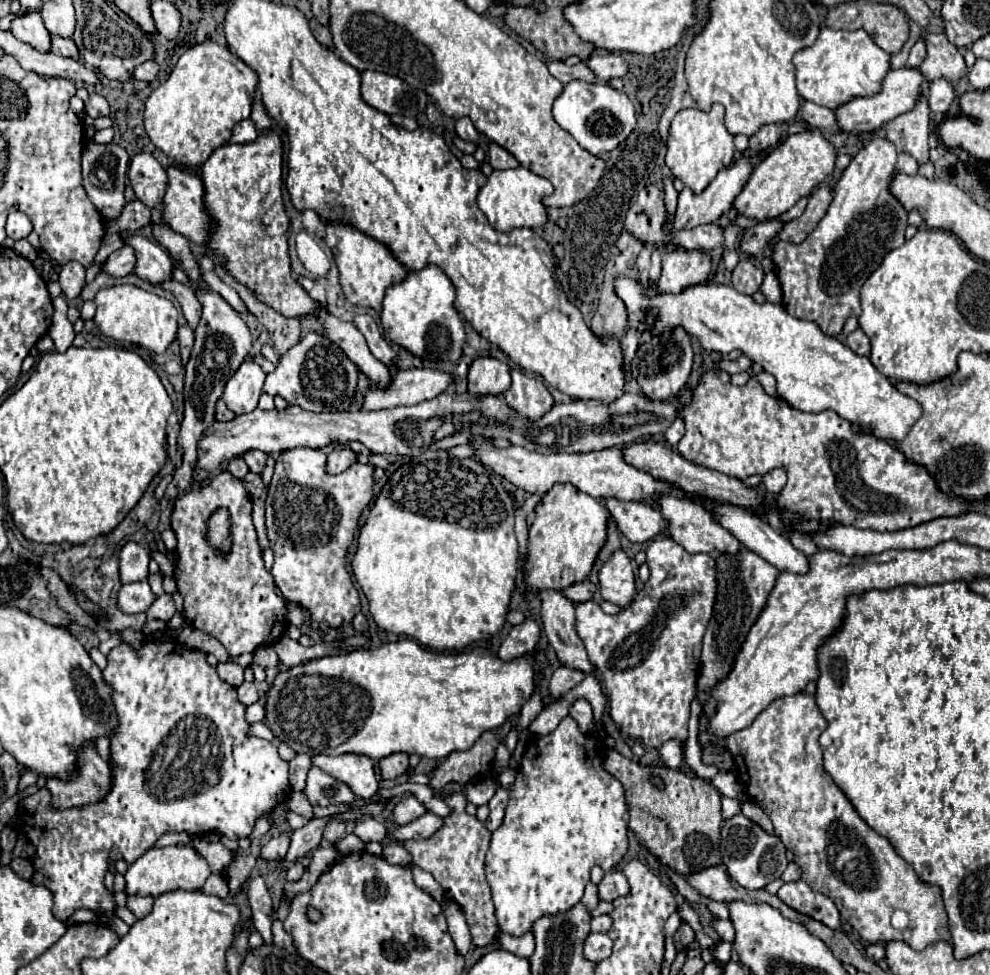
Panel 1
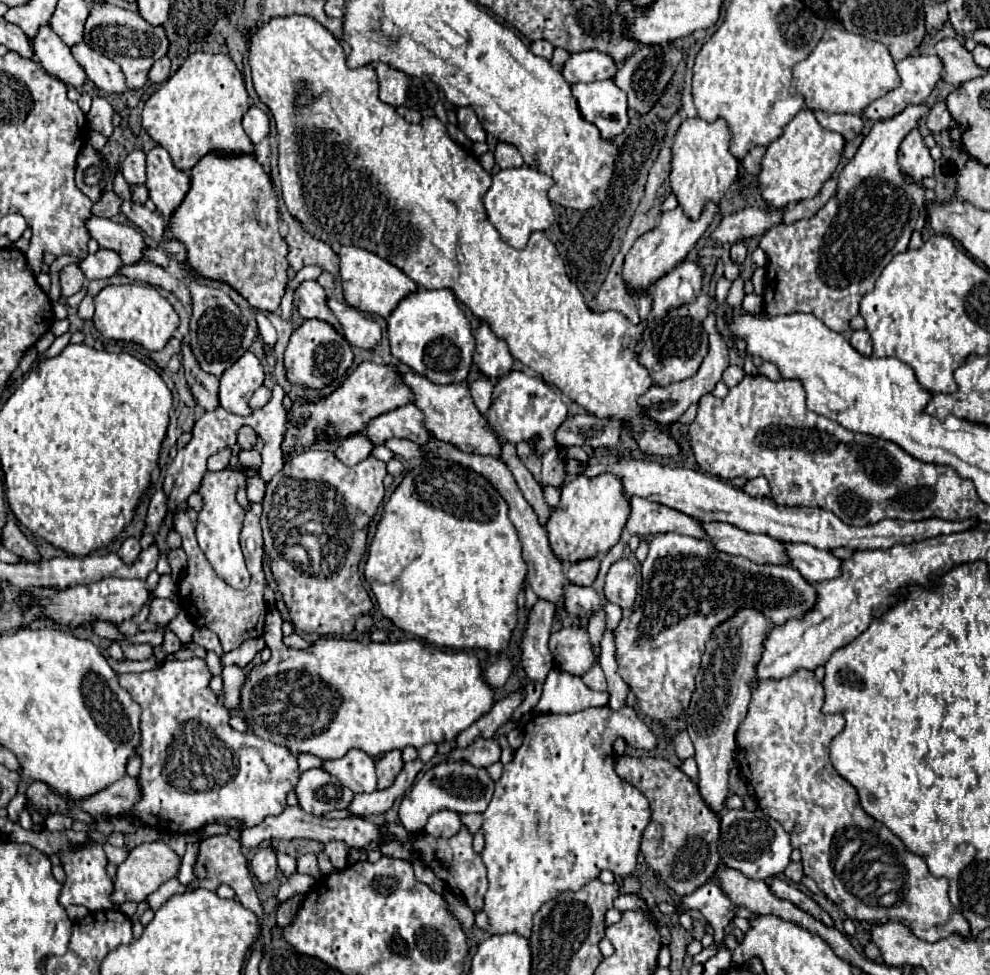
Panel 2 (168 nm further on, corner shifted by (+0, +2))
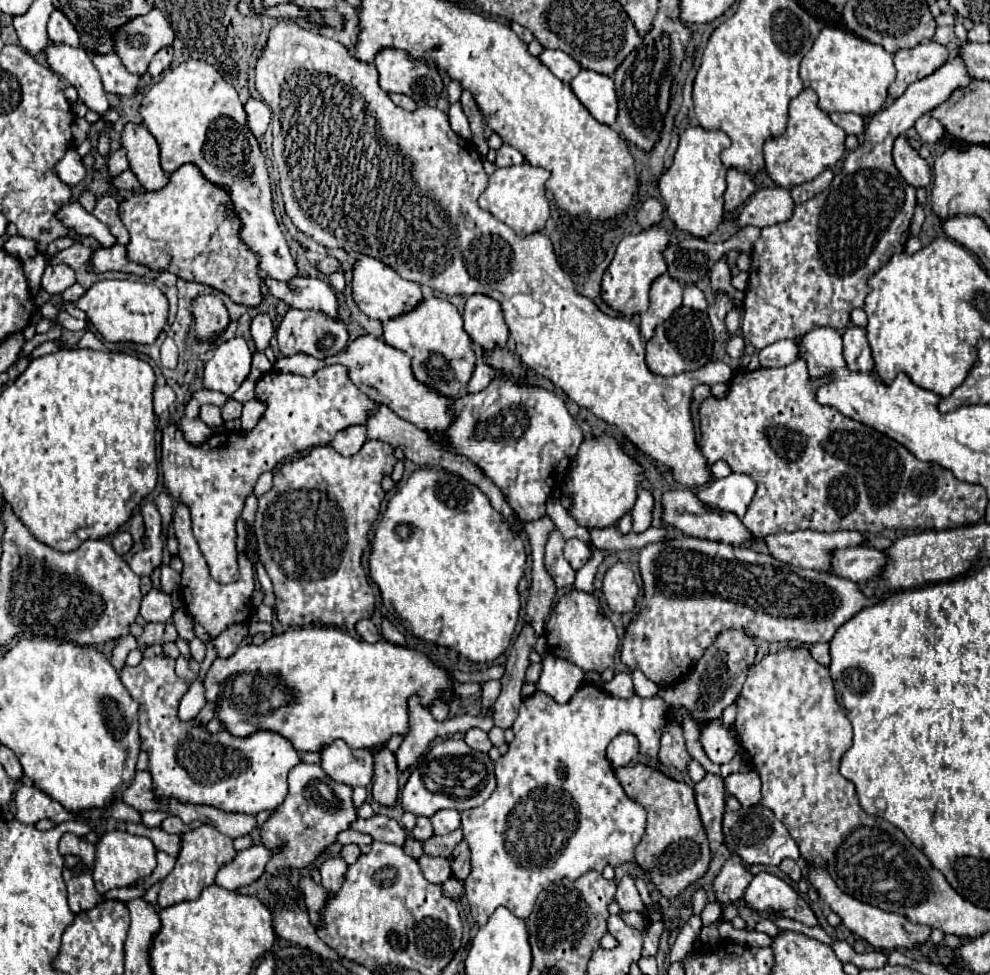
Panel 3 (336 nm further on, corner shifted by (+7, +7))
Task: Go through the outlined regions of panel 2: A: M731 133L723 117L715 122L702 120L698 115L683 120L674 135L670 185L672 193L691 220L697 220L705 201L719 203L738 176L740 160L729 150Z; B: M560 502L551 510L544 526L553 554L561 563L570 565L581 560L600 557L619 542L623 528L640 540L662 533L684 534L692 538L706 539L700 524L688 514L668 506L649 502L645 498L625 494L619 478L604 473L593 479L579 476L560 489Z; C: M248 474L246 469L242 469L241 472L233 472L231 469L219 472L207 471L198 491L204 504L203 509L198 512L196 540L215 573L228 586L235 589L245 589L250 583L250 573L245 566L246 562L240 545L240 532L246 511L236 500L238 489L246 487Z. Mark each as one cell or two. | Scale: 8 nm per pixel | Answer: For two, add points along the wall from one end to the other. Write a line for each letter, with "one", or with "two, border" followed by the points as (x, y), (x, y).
A: one
B: two, border (628, 497), (629, 512), (624, 527)
C: one

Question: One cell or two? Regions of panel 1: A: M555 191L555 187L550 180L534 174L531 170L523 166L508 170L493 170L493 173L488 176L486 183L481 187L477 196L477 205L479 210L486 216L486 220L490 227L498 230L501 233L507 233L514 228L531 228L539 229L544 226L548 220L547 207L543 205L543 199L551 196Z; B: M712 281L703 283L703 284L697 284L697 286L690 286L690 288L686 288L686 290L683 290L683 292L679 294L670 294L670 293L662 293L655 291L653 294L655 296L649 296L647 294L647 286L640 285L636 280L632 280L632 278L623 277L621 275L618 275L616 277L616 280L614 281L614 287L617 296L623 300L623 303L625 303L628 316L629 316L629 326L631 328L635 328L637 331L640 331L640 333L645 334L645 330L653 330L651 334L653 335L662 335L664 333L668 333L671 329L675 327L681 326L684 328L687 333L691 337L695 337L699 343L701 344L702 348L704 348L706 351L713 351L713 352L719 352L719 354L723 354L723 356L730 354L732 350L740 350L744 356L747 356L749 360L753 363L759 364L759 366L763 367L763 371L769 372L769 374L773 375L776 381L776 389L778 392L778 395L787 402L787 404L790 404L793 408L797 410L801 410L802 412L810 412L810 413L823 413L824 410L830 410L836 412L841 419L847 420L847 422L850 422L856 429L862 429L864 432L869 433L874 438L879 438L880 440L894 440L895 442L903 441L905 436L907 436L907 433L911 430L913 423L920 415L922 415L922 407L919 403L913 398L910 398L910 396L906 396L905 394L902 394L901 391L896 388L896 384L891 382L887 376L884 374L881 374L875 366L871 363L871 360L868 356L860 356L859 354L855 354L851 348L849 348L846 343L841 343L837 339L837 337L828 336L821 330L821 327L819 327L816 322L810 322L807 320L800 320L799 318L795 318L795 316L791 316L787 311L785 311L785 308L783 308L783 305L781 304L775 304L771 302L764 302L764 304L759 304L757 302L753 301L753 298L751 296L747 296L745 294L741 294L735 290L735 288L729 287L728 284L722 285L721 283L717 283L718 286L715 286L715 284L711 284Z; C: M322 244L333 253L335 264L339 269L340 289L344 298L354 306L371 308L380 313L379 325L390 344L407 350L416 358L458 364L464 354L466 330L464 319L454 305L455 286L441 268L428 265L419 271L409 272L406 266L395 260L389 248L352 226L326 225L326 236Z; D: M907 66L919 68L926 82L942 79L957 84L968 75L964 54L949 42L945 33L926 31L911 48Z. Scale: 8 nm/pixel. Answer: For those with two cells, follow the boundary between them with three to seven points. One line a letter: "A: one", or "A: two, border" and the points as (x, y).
A: one
B: one
C: two, border (409, 272), (399, 283), (394, 283), (385, 291), (380, 312)
D: two, border (923, 36), (926, 55), (919, 67)

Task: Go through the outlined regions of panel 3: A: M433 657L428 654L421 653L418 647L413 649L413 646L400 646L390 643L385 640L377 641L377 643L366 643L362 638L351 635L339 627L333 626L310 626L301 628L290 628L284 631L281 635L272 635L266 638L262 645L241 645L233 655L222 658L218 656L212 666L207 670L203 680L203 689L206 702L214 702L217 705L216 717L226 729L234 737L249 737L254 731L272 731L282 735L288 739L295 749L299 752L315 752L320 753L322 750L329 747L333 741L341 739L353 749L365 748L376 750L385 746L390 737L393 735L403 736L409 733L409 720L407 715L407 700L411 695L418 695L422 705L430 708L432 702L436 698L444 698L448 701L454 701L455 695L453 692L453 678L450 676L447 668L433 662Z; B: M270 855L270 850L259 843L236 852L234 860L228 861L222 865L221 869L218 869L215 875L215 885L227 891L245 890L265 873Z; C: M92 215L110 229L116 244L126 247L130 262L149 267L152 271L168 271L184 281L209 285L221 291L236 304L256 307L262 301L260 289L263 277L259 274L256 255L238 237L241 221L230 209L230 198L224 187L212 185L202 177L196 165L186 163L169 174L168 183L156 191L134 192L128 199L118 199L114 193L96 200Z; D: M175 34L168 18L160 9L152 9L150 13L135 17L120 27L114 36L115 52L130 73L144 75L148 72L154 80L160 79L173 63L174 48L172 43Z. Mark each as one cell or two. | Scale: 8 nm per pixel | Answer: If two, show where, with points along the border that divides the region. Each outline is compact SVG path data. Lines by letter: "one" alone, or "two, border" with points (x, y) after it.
A: one
B: one
C: two, border (119, 199), (117, 216), (129, 235), (125, 246)
D: two, border (171, 46), (163, 47), (151, 59), (148, 63), (147, 71)

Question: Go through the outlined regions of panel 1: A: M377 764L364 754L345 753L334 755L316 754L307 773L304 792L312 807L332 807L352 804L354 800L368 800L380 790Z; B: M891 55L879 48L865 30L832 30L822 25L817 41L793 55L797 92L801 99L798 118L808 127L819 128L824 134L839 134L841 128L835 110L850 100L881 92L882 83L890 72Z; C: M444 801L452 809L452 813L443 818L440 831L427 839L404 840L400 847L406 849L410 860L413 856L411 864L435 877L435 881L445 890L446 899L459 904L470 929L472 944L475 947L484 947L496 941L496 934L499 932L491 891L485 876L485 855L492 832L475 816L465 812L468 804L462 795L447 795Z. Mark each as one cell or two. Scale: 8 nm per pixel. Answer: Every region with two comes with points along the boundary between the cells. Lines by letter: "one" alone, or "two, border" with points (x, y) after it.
A: two, border (312, 765), (315, 764), (333, 778), (343, 782), (356, 798)
B: two, border (801, 101), (812, 101), (829, 107), (834, 111)
C: one

